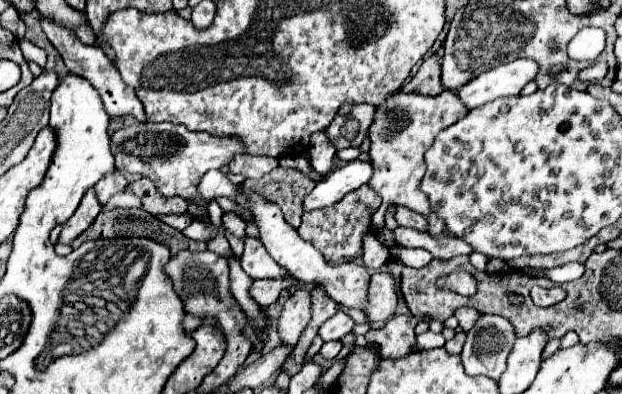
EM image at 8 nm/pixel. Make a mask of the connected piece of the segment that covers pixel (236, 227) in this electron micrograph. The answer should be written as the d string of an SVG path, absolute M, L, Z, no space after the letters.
M225 212L225 214L223 214L223 226L225 226L225 230L233 232L235 236L245 238L245 222L243 222L237 214L233 214L233 212Z

